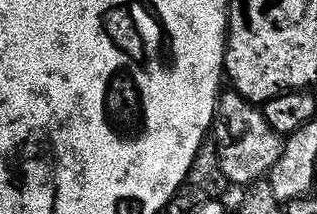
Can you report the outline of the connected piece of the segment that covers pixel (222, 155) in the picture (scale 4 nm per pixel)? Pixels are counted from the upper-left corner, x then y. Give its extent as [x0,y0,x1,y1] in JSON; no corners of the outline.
[212,90,284,186]

